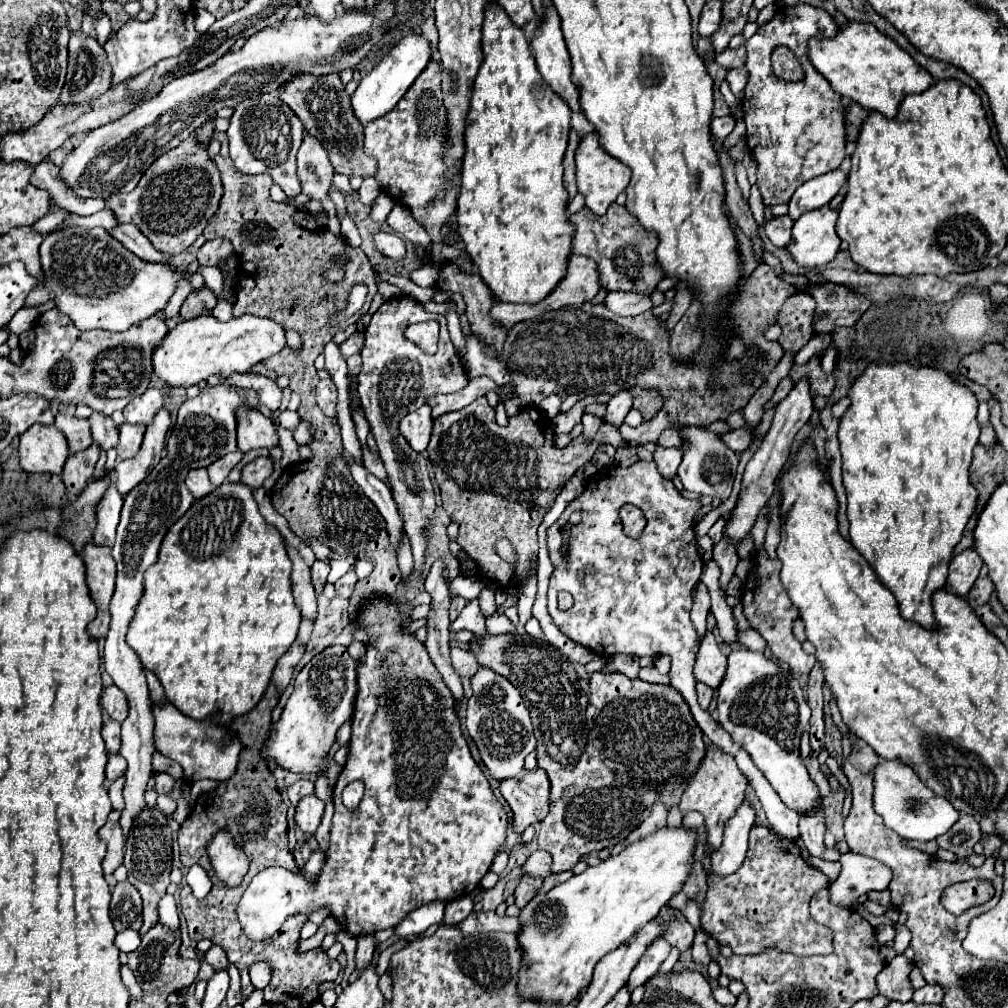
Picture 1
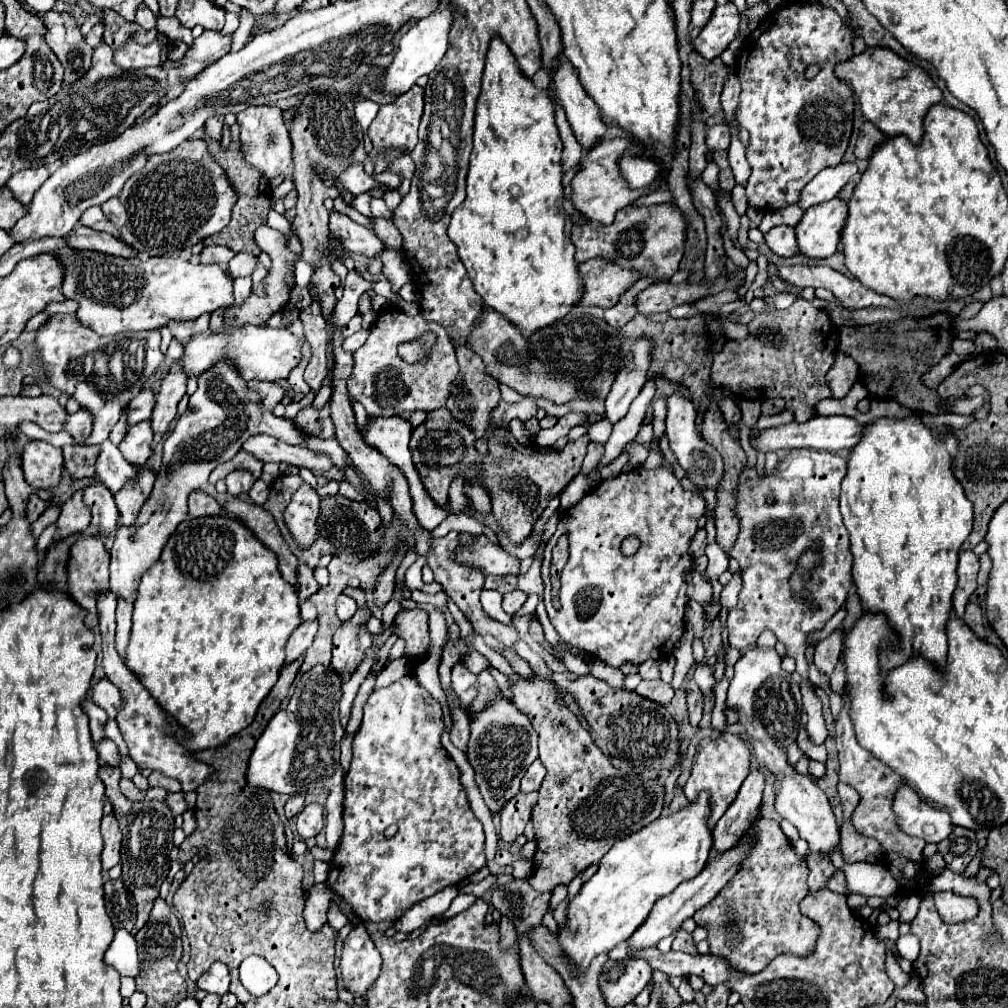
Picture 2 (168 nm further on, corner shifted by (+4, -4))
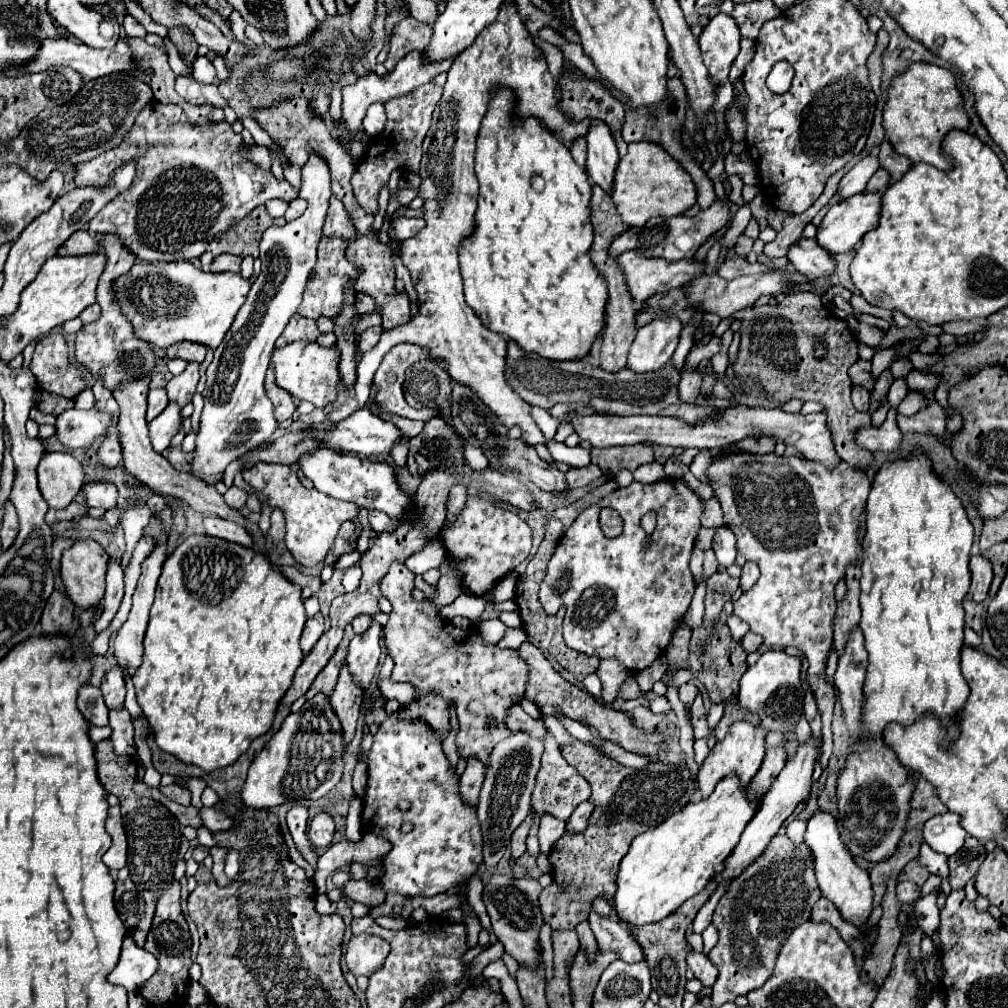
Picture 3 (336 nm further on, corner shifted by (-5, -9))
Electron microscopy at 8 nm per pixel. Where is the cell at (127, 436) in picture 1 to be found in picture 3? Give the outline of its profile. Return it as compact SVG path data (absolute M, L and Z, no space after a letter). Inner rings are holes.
M168 403L168 407L160 413L160 417L148 423L150 441L156 453L164 453L168 449L170 439L176 435L180 423L182 417L180 417L180 407L176 403Z

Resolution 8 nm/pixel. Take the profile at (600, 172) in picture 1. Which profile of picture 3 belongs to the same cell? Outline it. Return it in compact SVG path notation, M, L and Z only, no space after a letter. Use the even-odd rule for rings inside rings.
M630 143L628 153L618 161L610 197L620 219L628 227L642 227L650 217L674 217L696 203L696 187L684 167L656 143Z

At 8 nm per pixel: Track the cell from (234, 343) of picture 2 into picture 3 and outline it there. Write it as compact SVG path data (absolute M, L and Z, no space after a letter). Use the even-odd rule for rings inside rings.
M294 341L286 347L274 349L270 355L270 367L276 373L278 387L286 389L296 399L306 399L316 407L324 407L336 399L336 385L340 381L338 375L338 349L326 349L312 341Z

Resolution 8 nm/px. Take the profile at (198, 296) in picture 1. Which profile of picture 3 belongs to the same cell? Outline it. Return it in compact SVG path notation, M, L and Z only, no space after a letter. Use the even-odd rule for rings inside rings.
M180 341L178 345L170 345L166 349L168 357L180 357L184 361L196 361L196 363L202 363L204 361L204 355L206 355L206 347L204 345L198 345L198 343L192 343L192 341Z

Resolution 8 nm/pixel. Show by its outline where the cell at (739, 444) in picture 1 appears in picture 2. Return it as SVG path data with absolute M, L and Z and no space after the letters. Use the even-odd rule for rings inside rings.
M817 416L803 424L789 422L779 428L763 430L759 434L759 438L751 438L751 444L757 446L757 450L761 450L761 452L769 452L769 450L775 452L779 448L815 448L815 450L837 452L841 448L853 448L861 440L863 428L865 428L865 424L859 424L857 420L847 418L847 416Z

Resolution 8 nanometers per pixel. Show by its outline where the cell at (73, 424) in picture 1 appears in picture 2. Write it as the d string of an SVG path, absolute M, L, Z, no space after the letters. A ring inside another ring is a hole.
M81 408L77 414L69 414L67 416L67 424L65 430L75 438L77 444L83 444L83 440L89 436L93 426L93 416L89 414L89 410Z

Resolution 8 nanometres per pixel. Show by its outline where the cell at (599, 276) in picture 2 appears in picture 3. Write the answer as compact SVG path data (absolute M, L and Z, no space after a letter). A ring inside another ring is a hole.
M634 251L618 255L616 261L626 277L628 291L636 305L642 305L648 297L656 293L682 287L704 271L704 265L696 265L694 259L670 263L666 259L640 257Z

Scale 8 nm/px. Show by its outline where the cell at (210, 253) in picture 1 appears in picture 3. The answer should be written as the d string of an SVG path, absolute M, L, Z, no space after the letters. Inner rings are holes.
M222 253L222 255L218 255L218 257L212 261L210 271L214 271L214 273L224 273L224 271L240 273L240 263L242 263L242 259L240 259L238 255Z

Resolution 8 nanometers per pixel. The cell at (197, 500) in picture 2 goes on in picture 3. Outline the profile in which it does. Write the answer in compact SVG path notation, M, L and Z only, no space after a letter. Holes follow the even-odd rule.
M206 517L204 519L204 529L208 535L214 535L214 537L220 537L220 539L226 539L226 541L234 541L234 543L240 543L240 545L246 545L246 547L252 547L252 537L250 533L236 525L234 521L226 521L226 519L220 519L220 517Z

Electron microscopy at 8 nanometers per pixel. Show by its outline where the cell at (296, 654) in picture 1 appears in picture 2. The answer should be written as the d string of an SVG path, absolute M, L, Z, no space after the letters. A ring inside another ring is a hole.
M311 620L311 622L301 622L293 634L289 636L289 642L287 642L287 648L285 648L285 654L287 654L287 664L293 662L297 656L305 654L305 650L309 648L309 644L313 644L313 638L315 638L315 632L317 632L317 620Z

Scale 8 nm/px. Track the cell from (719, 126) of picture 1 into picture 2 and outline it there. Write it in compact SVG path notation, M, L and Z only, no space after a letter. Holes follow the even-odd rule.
M725 124L713 126L707 132L707 148L711 152L721 152L729 148L729 128Z

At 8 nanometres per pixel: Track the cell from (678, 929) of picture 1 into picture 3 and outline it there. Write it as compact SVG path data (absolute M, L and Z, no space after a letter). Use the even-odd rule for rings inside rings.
M690 951L686 961L688 961L688 967L694 971L694 977L700 979L704 983L704 987L712 987L714 985L716 977L718 977L718 969L714 967L714 963L710 961L708 955Z

